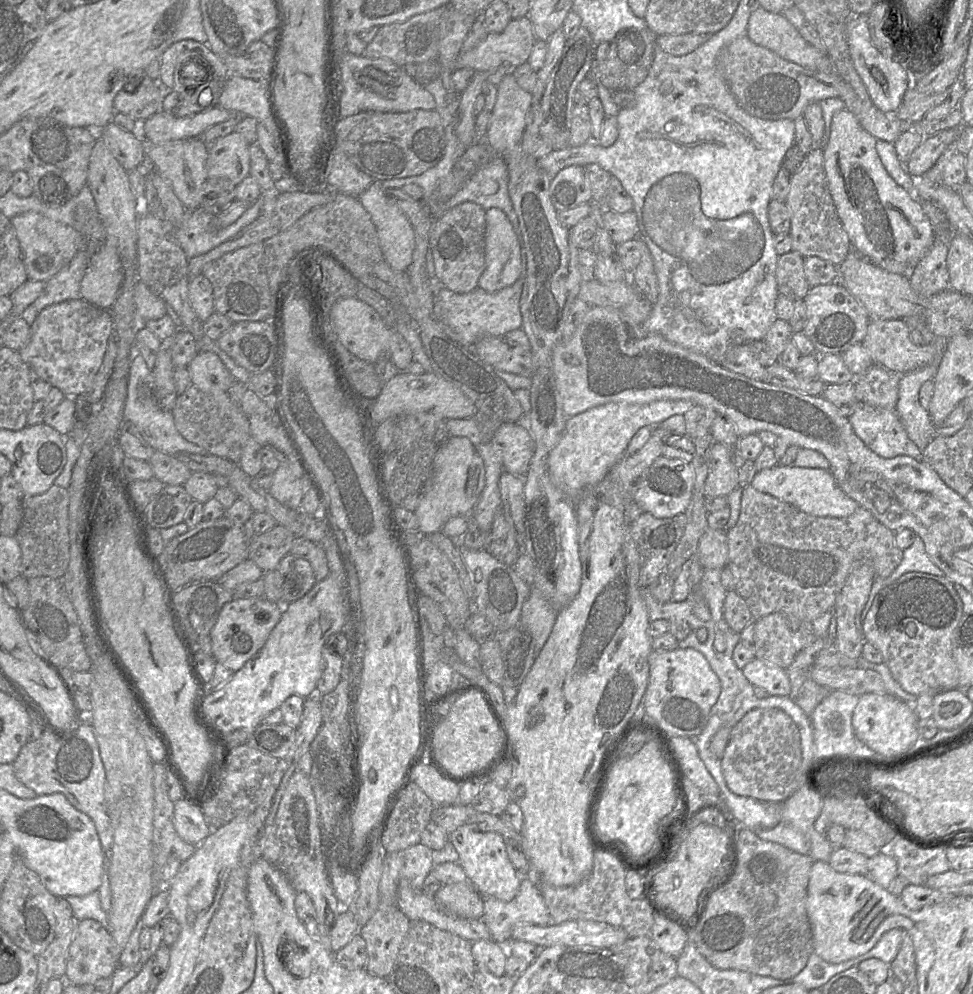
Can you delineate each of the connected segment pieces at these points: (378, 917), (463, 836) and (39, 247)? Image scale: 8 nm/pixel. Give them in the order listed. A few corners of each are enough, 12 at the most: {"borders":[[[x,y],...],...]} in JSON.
{"borders":[[[379,904],[360,928],[365,969],[386,978],[402,947],[409,919]],[[461,826],[448,841],[483,897],[509,902],[522,876],[500,834]],[[36,212],[10,219],[27,278],[47,282],[88,241]]]}

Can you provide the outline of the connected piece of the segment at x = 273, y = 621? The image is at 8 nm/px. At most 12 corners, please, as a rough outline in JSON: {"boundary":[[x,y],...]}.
{"boundary":[[225,603],[210,632],[214,660],[233,672],[264,646],[283,606]]}

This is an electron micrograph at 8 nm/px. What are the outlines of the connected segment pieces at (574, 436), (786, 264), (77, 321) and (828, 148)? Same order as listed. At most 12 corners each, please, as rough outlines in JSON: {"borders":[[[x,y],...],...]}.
{"borders":[[[687,400],[611,402],[567,417],[548,456],[576,504],[626,454],[640,428]],[[796,251],[779,256],[779,293],[803,299],[811,287],[804,257]],[[82,298],[43,309],[18,353],[66,397],[89,391],[110,310]],[[846,108],[823,151],[852,249],[908,275],[935,230]]]}

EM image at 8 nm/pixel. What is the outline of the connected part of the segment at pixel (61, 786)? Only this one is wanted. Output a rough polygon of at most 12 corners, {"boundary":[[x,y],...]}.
{"boundary":[[86,719],[43,731],[12,763],[37,795],[62,793],[110,852],[106,773]]}

